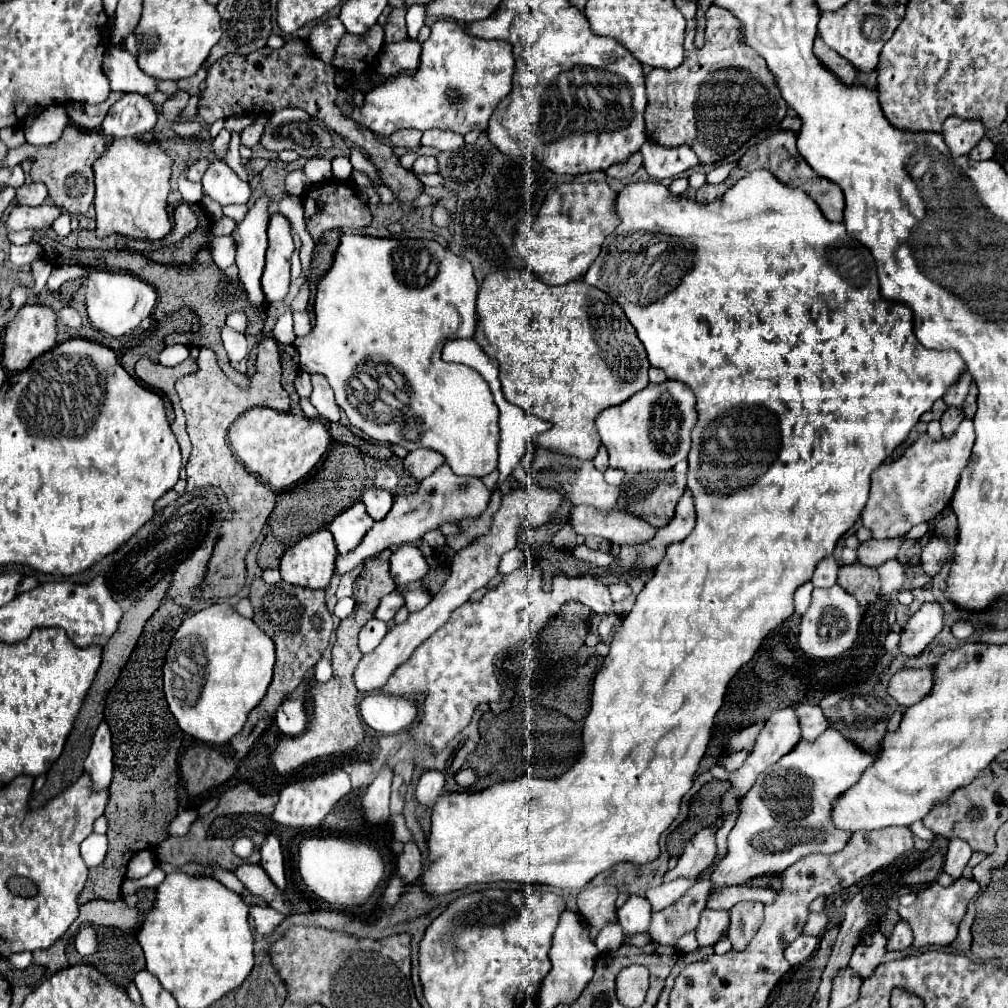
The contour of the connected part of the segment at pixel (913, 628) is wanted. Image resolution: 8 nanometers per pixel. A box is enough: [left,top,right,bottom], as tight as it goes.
[899,601,943,655]

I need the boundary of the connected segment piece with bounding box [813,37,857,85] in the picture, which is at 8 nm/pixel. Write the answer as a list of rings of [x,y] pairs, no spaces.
[[[817,37],[815,39],[815,55],[847,85],[851,85],[855,81],[855,75],[857,75],[857,69],[847,61],[847,59],[841,59],[841,55],[837,55],[837,51],[833,51],[831,47],[825,47],[823,39]]]

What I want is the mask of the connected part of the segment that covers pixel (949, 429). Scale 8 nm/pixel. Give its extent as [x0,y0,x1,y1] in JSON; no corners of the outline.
[941,407,963,437]

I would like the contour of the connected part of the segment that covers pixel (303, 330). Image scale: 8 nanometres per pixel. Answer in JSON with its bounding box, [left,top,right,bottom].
[293,313,313,337]

